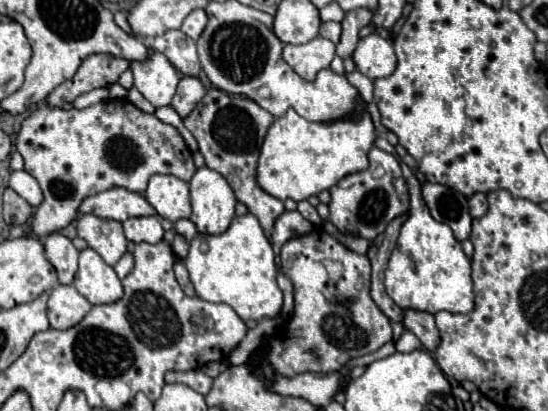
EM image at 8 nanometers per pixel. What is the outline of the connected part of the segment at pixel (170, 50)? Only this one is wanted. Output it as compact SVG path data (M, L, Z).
M165 31L163 35L153 39L153 47L165 53L179 73L199 75L201 65L199 65L195 41L187 37L183 31Z

